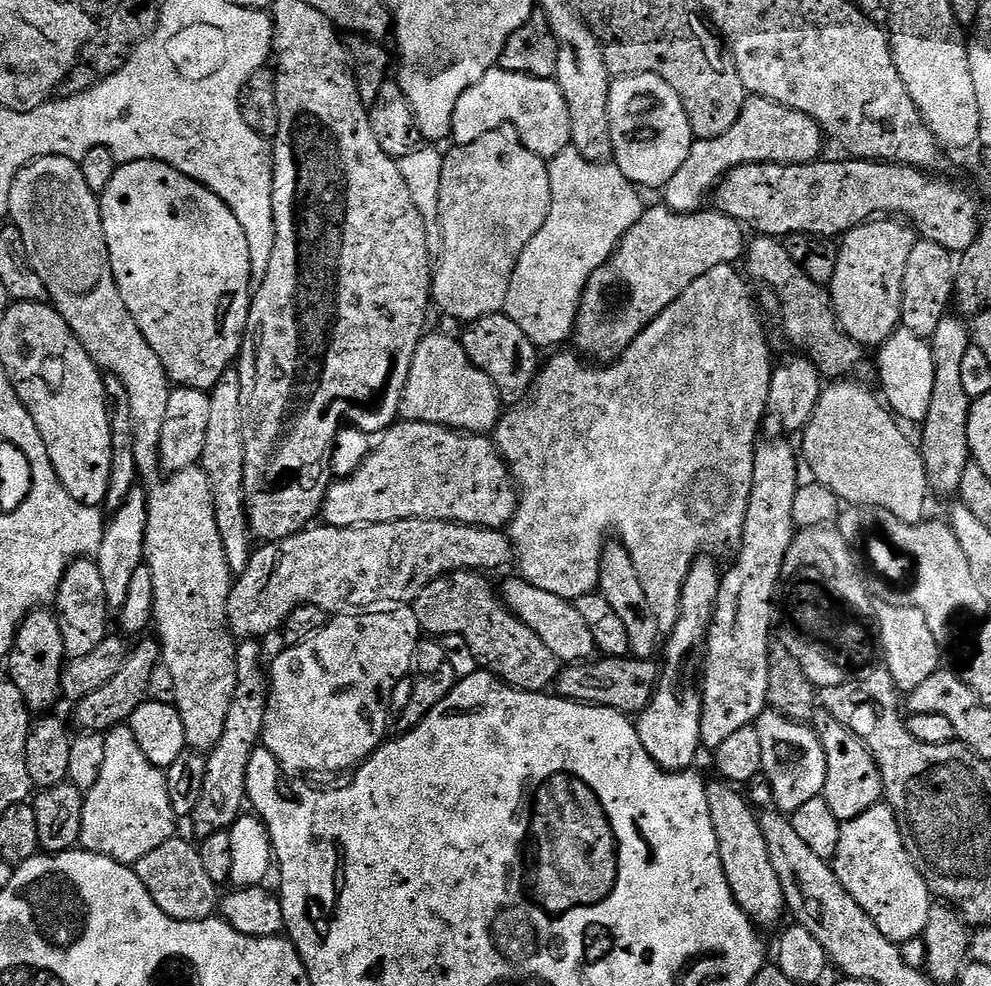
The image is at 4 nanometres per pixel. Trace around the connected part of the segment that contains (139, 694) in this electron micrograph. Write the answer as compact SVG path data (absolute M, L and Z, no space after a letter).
M141 639L136 649L131 649L124 661L122 670L102 686L102 690L94 690L94 694L86 694L86 698L75 701L76 724L88 734L107 734L111 728L120 724L127 724L128 719L148 699L148 687L150 686L150 674L154 674L156 667L162 663L162 649L159 639Z

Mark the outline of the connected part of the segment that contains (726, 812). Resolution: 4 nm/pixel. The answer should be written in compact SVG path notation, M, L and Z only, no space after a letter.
M727 782L715 783L708 784L710 822L714 822L714 834L718 834L718 850L726 882L738 906L752 919L757 929L772 928L786 916L786 905L782 882L778 882L778 874L774 874L774 866L770 866L770 850L766 850L766 838L762 838L757 813L739 787Z

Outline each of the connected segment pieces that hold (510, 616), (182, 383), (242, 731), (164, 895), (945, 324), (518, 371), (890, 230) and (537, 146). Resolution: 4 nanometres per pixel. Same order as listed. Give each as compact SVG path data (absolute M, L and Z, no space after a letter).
M451 572L430 582L414 601L421 633L432 638L461 636L483 671L523 692L545 691L558 675L558 661L546 642L505 606L488 580L480 572Z
M132 160L129 164L120 164L114 178L110 178L110 186L106 186L106 190L99 193L98 199L110 266L114 270L114 282L118 282L118 294L122 294L122 302L126 302L126 310L130 310L130 318L138 322L138 330L142 330L142 338L146 338L146 342L150 342L150 350L158 354L158 362L162 362L173 385L181 388L212 389L218 378L222 378L222 374L226 374L226 370L237 363L252 305L254 285L250 274L250 242L246 238L246 230L242 230L238 218L234 218L230 206L226 206L226 202L222 202L218 194L210 191L205 184L191 180L186 174L171 168L169 164L157 160Z
M259 639L254 640L241 640L236 645L236 685L234 686L234 698L230 702L230 714L226 714L226 730L222 734L222 738L216 743L212 751L207 753L206 756L206 782L202 782L202 798L198 798L198 806L194 806L192 815L190 817L190 823L192 828L196 831L195 839L197 841L205 840L210 838L210 834L218 834L219 832L227 832L231 829L232 825L237 820L241 819L242 813L240 812L243 808L246 808L246 797L248 791L246 790L246 766L250 766L250 754L254 754L254 750L261 747L262 737L264 734L264 719L266 718L266 710L268 709L268 693L270 691L270 676L266 671L266 660L264 664L264 648Z
M180 839L167 840L162 842L162 846L158 846L158 850L150 850L146 858L136 863L134 871L162 914L166 914L171 920L189 924L207 920L217 911L218 885L210 882L206 869L202 866L199 847L191 839Z
M949 314L938 322L938 330L930 338L934 354L934 394L930 398L930 414L922 421L918 436L920 457L928 475L928 487L933 493L959 493L962 474L970 463L968 423L973 400L962 386L962 361L966 350L974 343L970 328L959 315Z
M495 312L471 321L464 329L462 339L466 354L508 402L519 402L532 391L536 373L542 367L542 356L537 346L522 332L517 323L512 322L503 312Z
M877 218L845 232L839 241L838 270L830 285L832 305L842 330L850 338L854 338L854 342L863 344L865 349L872 350L885 344L893 332L901 327L900 307L904 297L906 262L910 262L910 250L914 250L917 239L915 228L909 226L903 219Z
M497 66L485 74L482 82L474 82L474 86L458 98L451 139L456 140L457 145L469 144L474 138L482 138L482 134L490 134L490 130L503 124L514 126L525 146L546 162L562 154L572 142L570 110L555 79L543 80Z

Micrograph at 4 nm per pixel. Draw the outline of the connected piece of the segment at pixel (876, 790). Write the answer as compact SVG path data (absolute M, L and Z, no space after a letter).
M825 719L824 725L819 725L820 741L826 754L826 786L822 798L834 810L834 818L840 821L858 818L875 804L881 803L884 795L884 783L880 777L880 768L874 762L870 750L844 724L837 720Z

